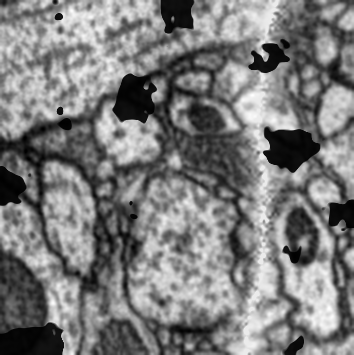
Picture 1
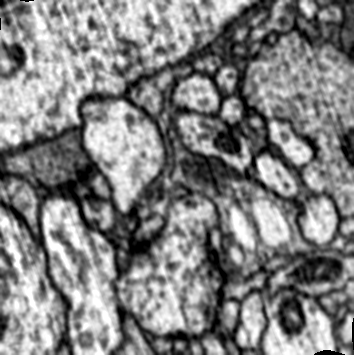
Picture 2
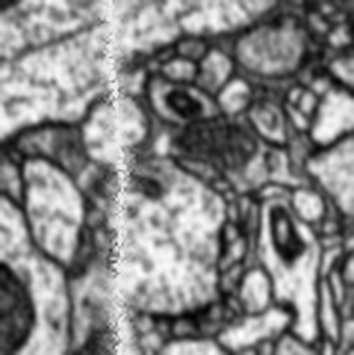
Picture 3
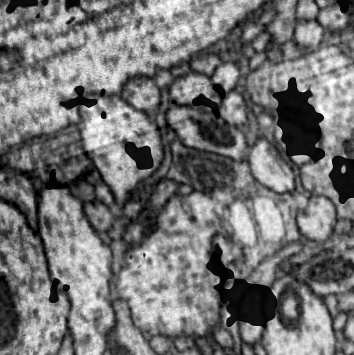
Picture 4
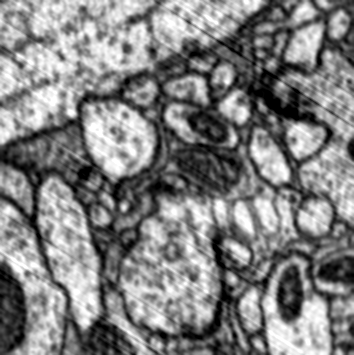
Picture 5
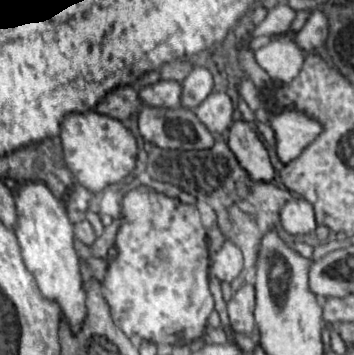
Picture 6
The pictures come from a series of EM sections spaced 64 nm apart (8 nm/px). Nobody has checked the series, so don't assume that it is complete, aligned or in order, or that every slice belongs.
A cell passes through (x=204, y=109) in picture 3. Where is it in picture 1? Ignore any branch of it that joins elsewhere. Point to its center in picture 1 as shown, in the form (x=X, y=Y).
(x=197, y=116)

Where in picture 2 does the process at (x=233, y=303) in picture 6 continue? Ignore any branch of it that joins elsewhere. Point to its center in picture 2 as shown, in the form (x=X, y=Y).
(x=252, y=325)

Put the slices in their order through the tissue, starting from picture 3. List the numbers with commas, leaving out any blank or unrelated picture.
3, 1, 6, 5, 4, 2

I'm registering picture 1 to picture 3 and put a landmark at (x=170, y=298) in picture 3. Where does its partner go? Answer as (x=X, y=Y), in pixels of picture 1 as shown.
(x=183, y=307)

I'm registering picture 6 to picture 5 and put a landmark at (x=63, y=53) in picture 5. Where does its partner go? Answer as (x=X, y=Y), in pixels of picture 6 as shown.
(x=40, y=70)

